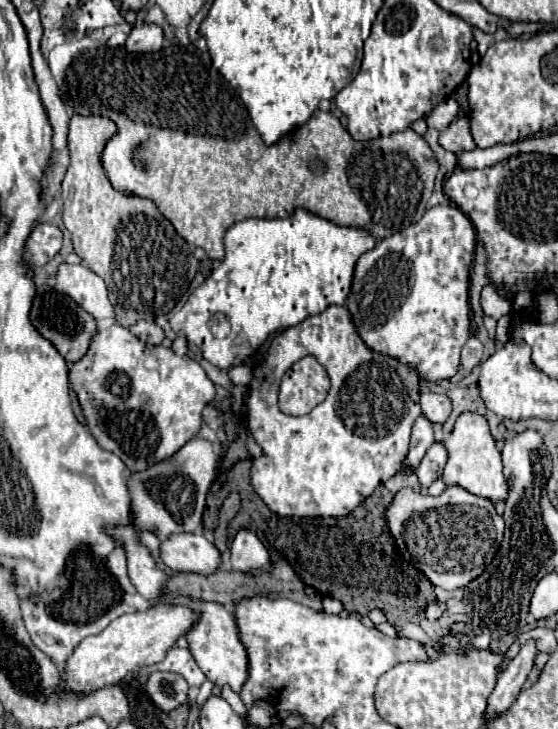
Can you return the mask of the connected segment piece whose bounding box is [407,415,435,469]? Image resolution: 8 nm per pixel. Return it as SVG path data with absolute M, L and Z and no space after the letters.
M419 415L419 419L413 425L413 433L411 433L411 449L407 455L407 467L417 467L425 455L425 451L435 443L433 439L433 423L425 417Z

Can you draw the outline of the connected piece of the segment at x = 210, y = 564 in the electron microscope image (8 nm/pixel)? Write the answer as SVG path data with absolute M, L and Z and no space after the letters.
M175 533L161 541L161 561L171 571L181 573L203 573L209 575L217 571L221 553L203 535L195 533Z

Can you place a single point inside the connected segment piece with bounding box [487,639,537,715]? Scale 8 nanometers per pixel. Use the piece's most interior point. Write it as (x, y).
(511, 680)

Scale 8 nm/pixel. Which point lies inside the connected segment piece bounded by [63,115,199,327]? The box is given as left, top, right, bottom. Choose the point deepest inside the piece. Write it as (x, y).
(147, 267)

